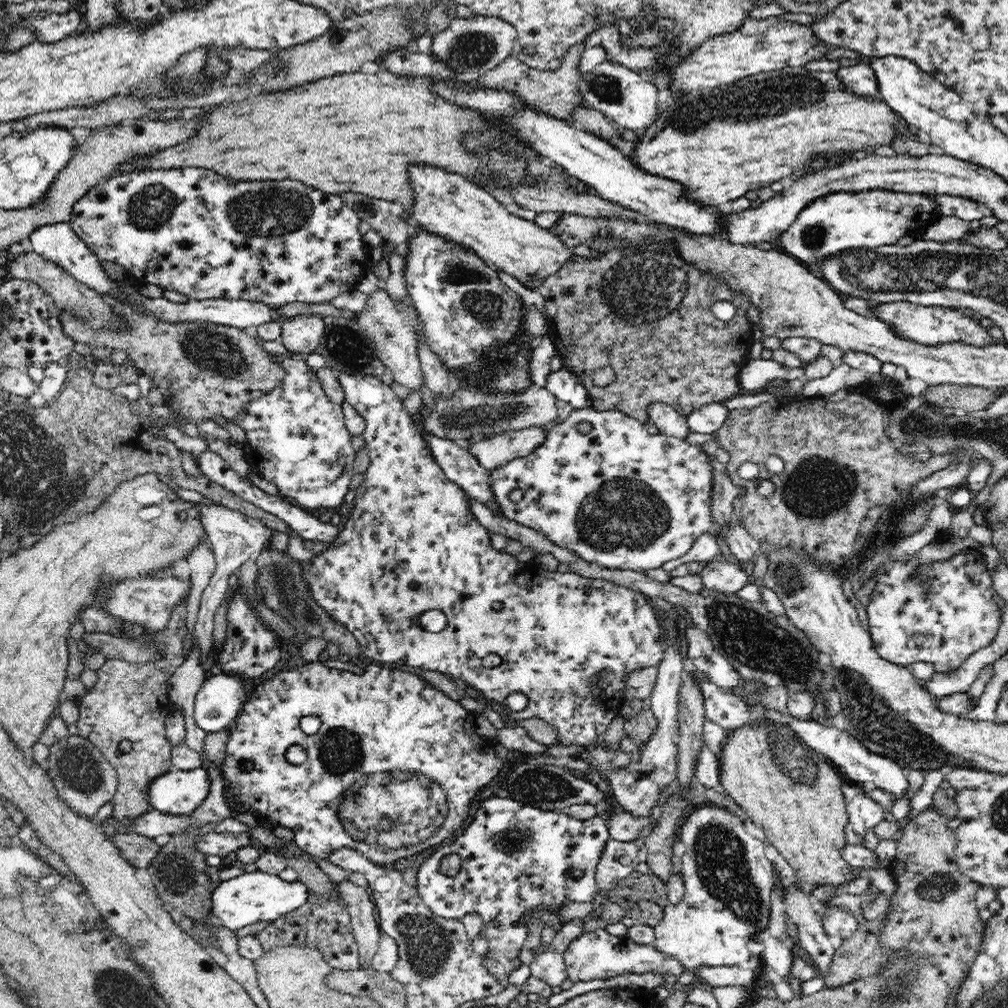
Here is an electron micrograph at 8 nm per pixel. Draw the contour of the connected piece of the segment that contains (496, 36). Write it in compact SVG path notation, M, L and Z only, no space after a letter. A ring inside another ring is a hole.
M474 15L469 18L454 17L449 25L439 33L432 36L433 41L430 54L439 62L449 66L456 74L473 72L484 76L492 68L496 68L502 60L511 56L517 30L513 24L500 19L500 17Z

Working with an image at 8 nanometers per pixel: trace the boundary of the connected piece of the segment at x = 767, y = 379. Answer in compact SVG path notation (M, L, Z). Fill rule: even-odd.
M752 360L740 368L738 380L748 394L758 394L770 386L773 380L796 380L804 376L803 367L789 368L771 360Z

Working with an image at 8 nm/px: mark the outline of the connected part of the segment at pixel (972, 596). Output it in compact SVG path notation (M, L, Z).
M972 549L970 555L961 554L945 562L935 562L929 566L923 566L920 569L918 578L909 581L908 578L915 572L917 565L918 558L916 556L911 558L898 558L894 563L888 563L888 560L885 560L878 566L876 574L871 578L876 582L876 586L874 588L872 586L871 588L872 602L866 607L870 625L868 632L873 636L874 648L878 650L878 653L880 653L880 656L884 657L884 659L888 659L892 661L892 663L906 666L913 662L932 662L935 667L935 672L949 673L951 670L958 668L958 666L960 666L968 656L974 654L976 650L980 650L994 642L994 638L996 638L996 634L998 634L998 628L1000 628L1002 624L1002 611L1000 611L998 604L1002 604L1003 600L994 589L992 575L990 571L988 571L988 567L986 567L986 558L984 558L980 551Z

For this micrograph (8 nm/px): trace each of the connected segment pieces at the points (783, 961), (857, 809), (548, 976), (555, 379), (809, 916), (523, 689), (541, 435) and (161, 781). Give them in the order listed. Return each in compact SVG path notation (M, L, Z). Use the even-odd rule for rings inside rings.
M767 928L760 930L756 941L764 945L761 960L765 962L765 966L772 967L782 978L788 978L792 968L791 948L788 943L772 937Z
M860 792L852 798L849 808L851 811L849 824L854 832L864 837L866 833L885 817L884 807L866 793Z
M542 943L532 950L531 974L551 987L560 986L568 978L566 965L562 962L561 955L554 952L553 945L549 944L544 951L539 950L541 946Z
M566 368L552 371L547 376L545 389L559 401L568 402L574 409L591 406L586 387L579 382L579 378L573 372Z
M794 885L785 890L782 902L788 918L798 927L798 944L814 962L819 976L824 977L830 970L837 942L824 931L818 914L814 912L814 908L820 908L820 904L808 896L802 896L802 892L798 892Z
M338 374L338 381L344 389L345 402L351 404L360 416L363 416L364 428L363 436L365 447L368 449L370 458L369 466L365 471L364 480L356 489L354 507L350 512L344 528L336 534L334 542L328 544L327 551L314 556L311 566L303 564L307 582L311 586L311 594L318 601L319 606L326 608L331 616L341 622L349 632L357 639L361 646L363 656L368 659L384 663L396 663L402 666L411 666L412 668L421 668L422 670L431 670L444 674L451 679L460 678L464 680L466 689L468 689L479 700L492 703L506 701L506 698L514 692L522 693L528 698L528 704L525 709L520 711L508 712L511 720L524 720L537 718L554 724L558 729L560 737L560 746L562 744L578 744L585 746L585 751L576 754L576 758L584 759L590 763L591 774L607 780L607 774L617 768L624 768L630 763L630 755L622 749L611 746L598 746L596 738L603 732L614 718L619 716L619 708L625 699L624 688L625 678L628 673L639 668L649 666L658 666L663 659L663 635L661 634L659 618L656 609L653 607L650 598L646 595L629 590L624 586L616 585L608 580L590 579L578 576L572 572L518 572L520 564L517 562L517 556L507 554L505 551L499 552L492 547L489 530L473 515L470 511L471 496L453 480L448 479L434 459L434 452L430 449L426 441L424 430L412 421L410 415L404 409L402 402L398 400L396 394L390 386L386 385L375 376L364 374L364 376L350 376L349 374ZM495 602L501 603L502 609L495 610L492 608ZM428 610L440 610L444 612L448 625L442 632L427 632L420 627L418 620L424 612ZM488 654L498 654L501 663L497 667L487 668L482 665L482 659Z
M538 425L523 429L508 429L487 440L466 446L472 455L478 457L480 464L494 470L508 464L510 460L528 456L546 440L546 430Z
M205 766L190 771L172 768L149 785L148 803L164 814L185 815L194 812L210 794L210 777Z

